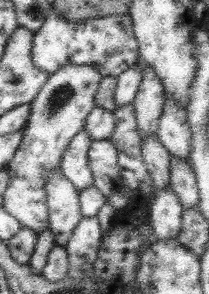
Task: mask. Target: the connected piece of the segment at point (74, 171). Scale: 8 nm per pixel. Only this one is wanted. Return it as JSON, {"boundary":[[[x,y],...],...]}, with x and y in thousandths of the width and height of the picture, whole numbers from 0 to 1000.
{"boundary":[[[411,442],[378,446],[297,524],[287,578],[364,643],[445,626],[450,605],[426,565],[431,466]]]}

